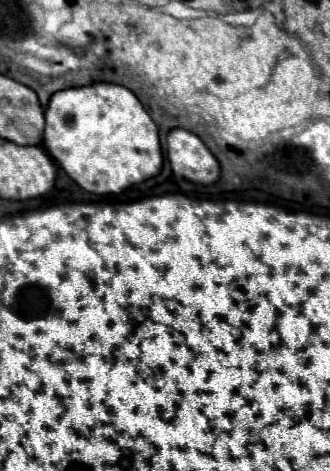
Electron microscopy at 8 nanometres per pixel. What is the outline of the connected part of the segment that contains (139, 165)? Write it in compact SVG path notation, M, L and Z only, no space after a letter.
M93 83L53 93L45 111L45 151L63 167L63 171L85 191L95 195L117 195L131 185L155 177L163 165L159 131L141 101L125 87L115 83Z

